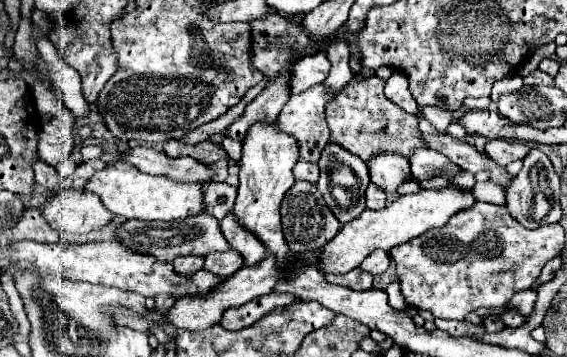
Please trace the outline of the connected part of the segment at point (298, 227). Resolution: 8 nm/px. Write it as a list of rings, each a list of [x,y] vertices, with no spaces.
[[[296,181],[286,191],[282,201],[282,229],[292,253],[304,253],[304,251],[316,251],[324,247],[330,239],[334,239],[334,235],[340,229],[340,223],[330,211],[330,207],[324,203],[320,191],[316,189],[316,183]]]

